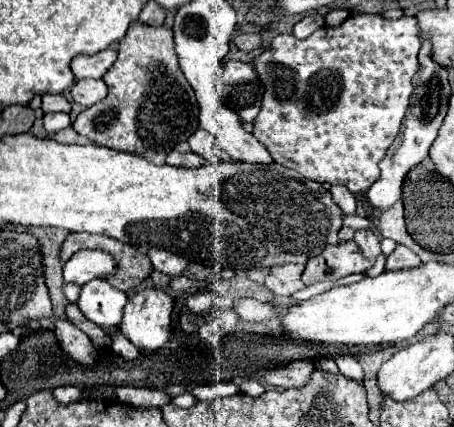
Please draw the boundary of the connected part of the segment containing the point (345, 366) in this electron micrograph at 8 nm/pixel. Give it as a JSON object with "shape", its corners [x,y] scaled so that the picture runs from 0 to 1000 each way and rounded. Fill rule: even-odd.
{"shape":[[[749,834],[749,838],[740,838],[740,852],[758,881],[780,885],[780,890],[797,890],[802,876],[797,876],[797,862],[780,834]]]}

